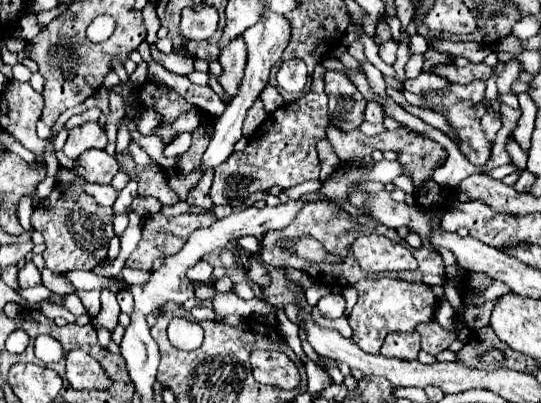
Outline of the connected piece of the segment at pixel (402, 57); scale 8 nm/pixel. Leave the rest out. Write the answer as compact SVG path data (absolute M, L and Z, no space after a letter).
M402 33L402 41L400 41L400 45L398 45L398 59L396 59L396 63L394 63L394 69L396 69L396 75L398 75L398 79L400 81L404 81L404 65L406 65L406 61L408 61L408 57L410 57L410 51L408 51L408 33Z

